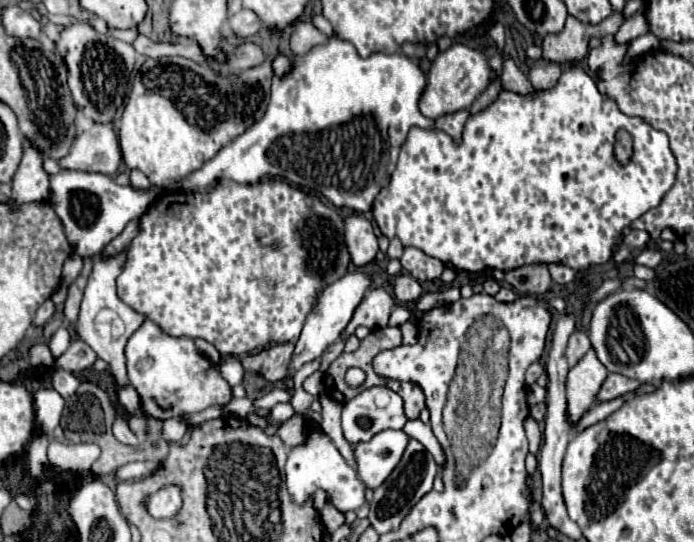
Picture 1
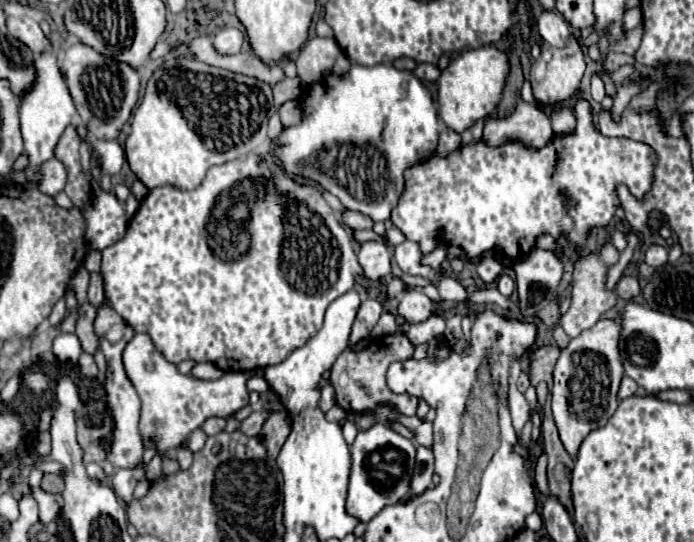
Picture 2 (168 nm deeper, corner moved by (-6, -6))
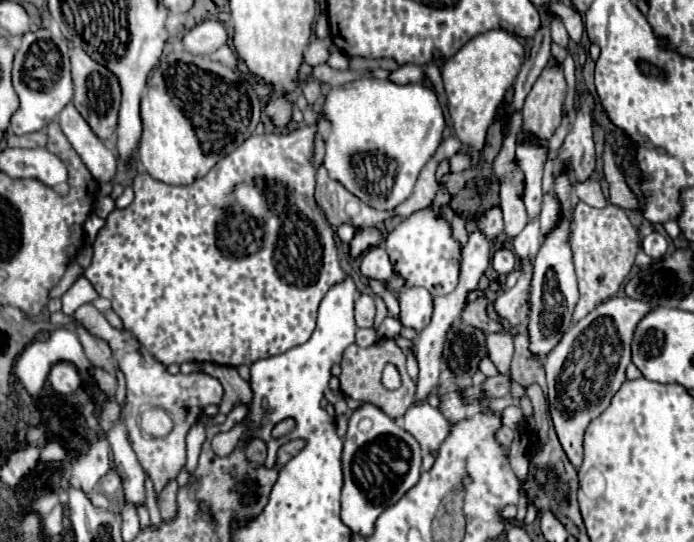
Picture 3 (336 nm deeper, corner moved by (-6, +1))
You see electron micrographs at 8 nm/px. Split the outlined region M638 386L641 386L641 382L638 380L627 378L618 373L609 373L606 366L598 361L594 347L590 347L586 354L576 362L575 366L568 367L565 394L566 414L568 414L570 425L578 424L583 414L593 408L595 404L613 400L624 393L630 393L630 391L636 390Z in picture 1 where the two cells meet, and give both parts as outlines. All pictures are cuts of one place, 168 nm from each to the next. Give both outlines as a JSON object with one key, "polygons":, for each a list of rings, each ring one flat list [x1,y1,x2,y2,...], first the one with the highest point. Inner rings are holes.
{"polygons":[[[590,347,586,354,576,362,575,366,568,367,568,373,565,382,566,394,566,414,570,425,578,424,585,412,597,404,596,395,599,393,602,384,606,381,609,371,602,362,598,361,598,355,595,354,594,347]],[[608,373,606,381,603,382,599,393,596,395,597,403,607,402,624,393,630,393,630,391,636,390,638,386,641,386,641,382,638,380,627,378,618,373]]]}

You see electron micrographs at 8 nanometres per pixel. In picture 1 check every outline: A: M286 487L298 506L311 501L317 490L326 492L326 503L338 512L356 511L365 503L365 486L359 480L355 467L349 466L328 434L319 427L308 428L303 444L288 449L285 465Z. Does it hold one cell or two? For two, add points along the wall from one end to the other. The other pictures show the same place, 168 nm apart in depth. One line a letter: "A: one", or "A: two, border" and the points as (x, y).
A: one

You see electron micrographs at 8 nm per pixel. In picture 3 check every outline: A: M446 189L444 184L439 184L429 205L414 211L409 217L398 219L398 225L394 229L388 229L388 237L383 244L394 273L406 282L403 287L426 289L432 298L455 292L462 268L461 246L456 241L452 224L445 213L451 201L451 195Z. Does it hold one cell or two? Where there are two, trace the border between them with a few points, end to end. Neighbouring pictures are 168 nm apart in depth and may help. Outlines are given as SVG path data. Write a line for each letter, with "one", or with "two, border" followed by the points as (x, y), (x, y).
A: one

